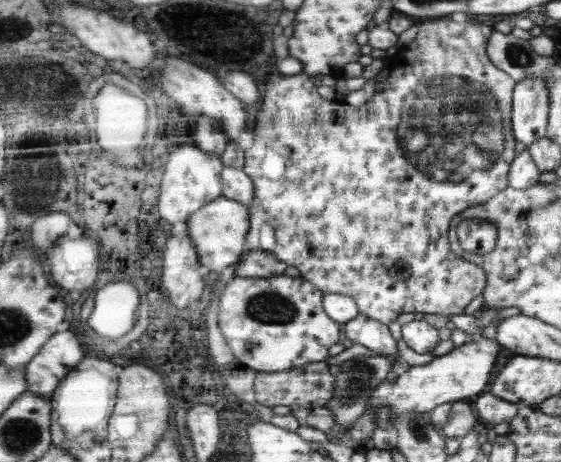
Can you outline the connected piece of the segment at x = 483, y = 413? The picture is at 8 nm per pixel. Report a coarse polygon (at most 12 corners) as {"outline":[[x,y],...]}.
{"outline":[[488,391],[472,407],[482,427],[509,422],[519,409]]}

